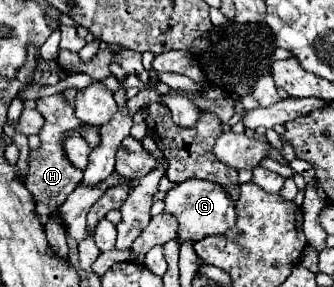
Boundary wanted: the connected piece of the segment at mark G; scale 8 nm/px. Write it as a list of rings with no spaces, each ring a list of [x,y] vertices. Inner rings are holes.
[[[188,178],[184,182],[178,182],[174,188],[166,192],[164,214],[172,214],[178,220],[178,236],[176,236],[178,244],[198,242],[206,236],[224,234],[236,224],[236,208],[230,194],[218,184],[198,178]]]

